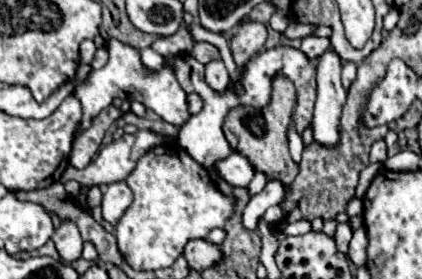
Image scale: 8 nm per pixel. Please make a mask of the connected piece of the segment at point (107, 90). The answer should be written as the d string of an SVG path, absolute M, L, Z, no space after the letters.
M108 40L108 54L110 54L108 64L100 70L92 70L90 78L86 80L86 86L78 86L78 90L74 90L74 96L82 102L82 130L90 126L92 118L96 118L100 110L110 106L114 98L138 100L140 104L154 110L162 120L166 120L176 128L180 128L190 118L186 92L180 88L178 80L174 78L174 74L168 70L166 64L164 64L164 70L160 72L146 72L140 64L138 50L118 40Z

